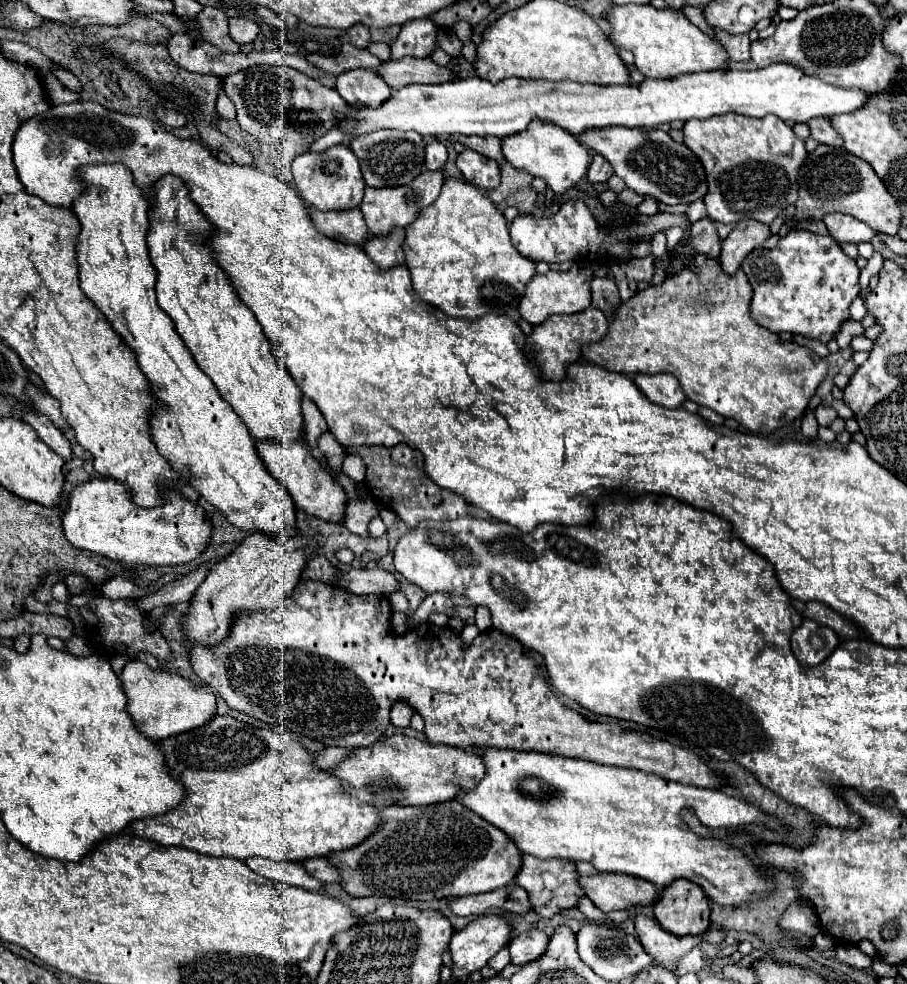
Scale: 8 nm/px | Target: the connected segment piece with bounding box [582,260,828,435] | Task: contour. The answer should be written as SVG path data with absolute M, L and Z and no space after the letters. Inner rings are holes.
M694 260L694 264L698 266L696 274L684 268L682 274L670 276L662 284L650 286L624 302L618 316L610 320L608 336L596 344L584 346L584 360L622 374L670 372L680 380L682 390L692 402L738 420L751 432L762 435L790 426L808 410L818 384L828 374L828 364L818 356L816 366L816 354L810 348L798 346L796 342L784 342L778 334L758 326L750 318L752 286L742 270L734 276L726 276L718 260Z

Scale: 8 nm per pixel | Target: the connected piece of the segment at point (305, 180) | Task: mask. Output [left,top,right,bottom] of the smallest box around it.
[292,144,366,210]

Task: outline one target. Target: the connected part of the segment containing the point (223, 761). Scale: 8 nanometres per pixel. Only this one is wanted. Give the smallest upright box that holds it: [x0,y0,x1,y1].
[130,715,382,860]

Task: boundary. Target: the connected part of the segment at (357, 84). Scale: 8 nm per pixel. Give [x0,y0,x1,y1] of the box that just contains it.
[336,70,392,108]

